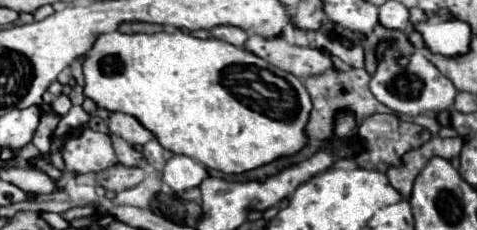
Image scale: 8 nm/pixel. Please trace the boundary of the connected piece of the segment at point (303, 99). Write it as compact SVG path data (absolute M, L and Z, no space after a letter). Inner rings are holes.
M177 29L175 33L165 33L165 31L159 31L159 33L133 33L133 35L127 35L127 33L119 33L119 31L113 31L113 33L105 33L105 35L99 35L95 45L91 47L91 51L87 51L85 55L85 61L83 61L83 75L85 75L85 87L83 87L83 95L89 97L99 109L107 109L109 113L127 113L131 117L135 117L145 129L149 129L157 141L169 149L171 153L179 153L179 155L187 155L199 163L203 163L205 167L209 169L217 169L221 173L227 173L227 175L235 175L235 173L243 173L243 171L249 171L249 169L255 169L259 165L265 165L269 161L273 161L275 157L281 157L281 155L295 155L297 151L303 149L307 137L303 133L303 127L307 125L307 117L309 117L309 111L311 111L311 99L309 99L309 93L305 91L305 85L301 83L301 79L297 77L277 77L277 75L271 75L267 73L267 77L263 77L263 71L257 75L253 75L257 69L251 67L253 61L245 61L245 49L239 49L235 45L227 45L225 41L219 41L219 39L197 39L181 29Z

